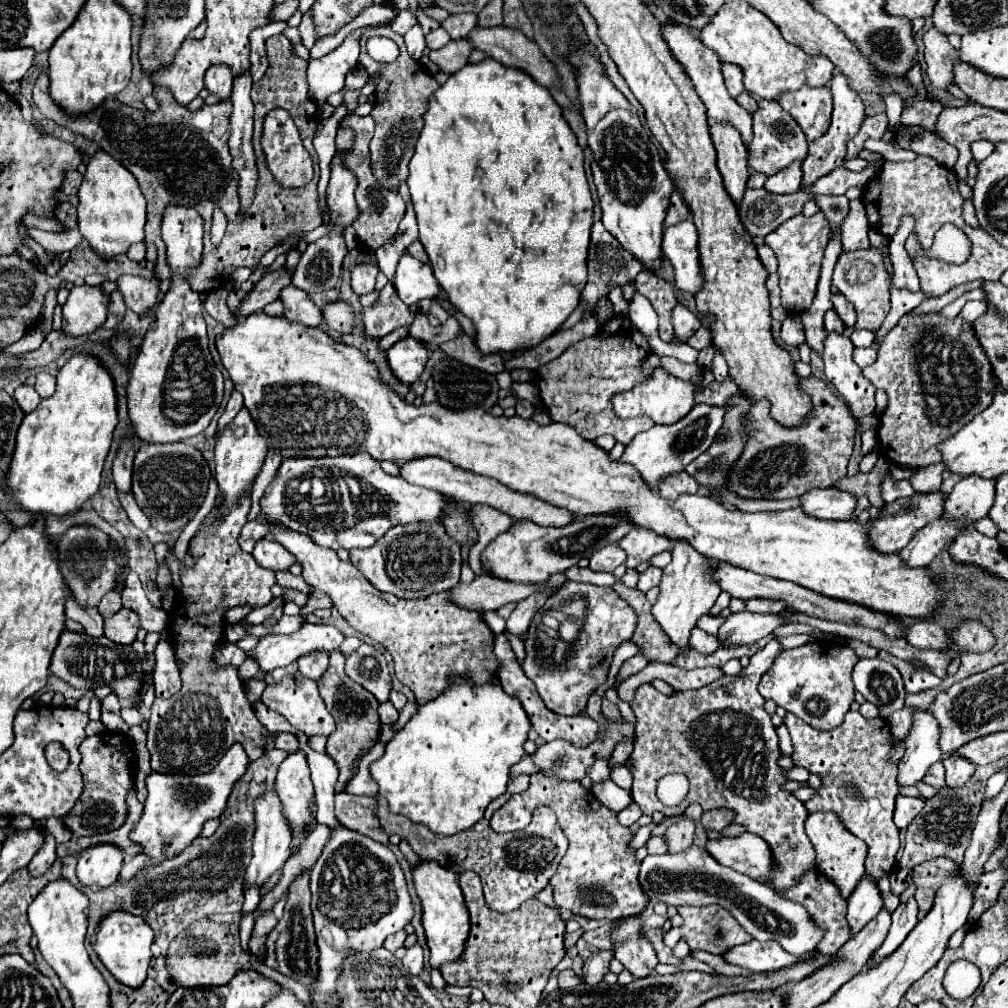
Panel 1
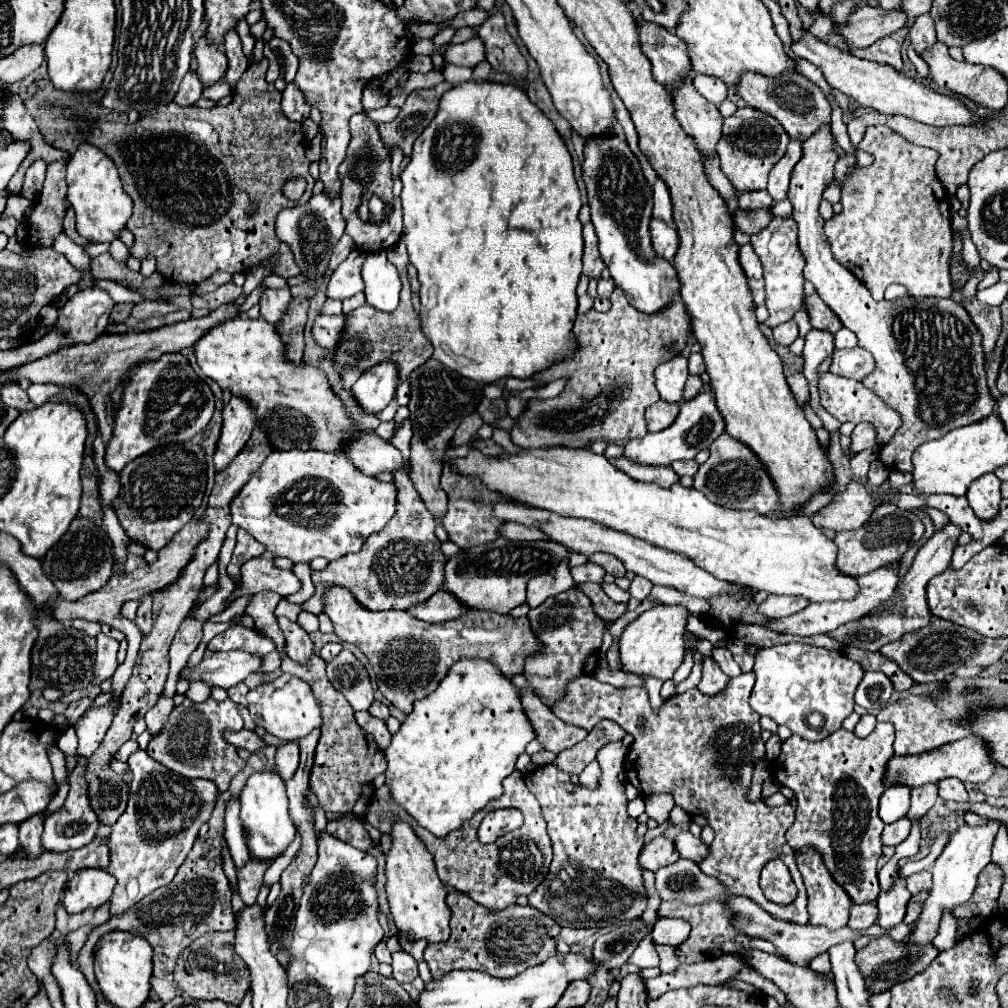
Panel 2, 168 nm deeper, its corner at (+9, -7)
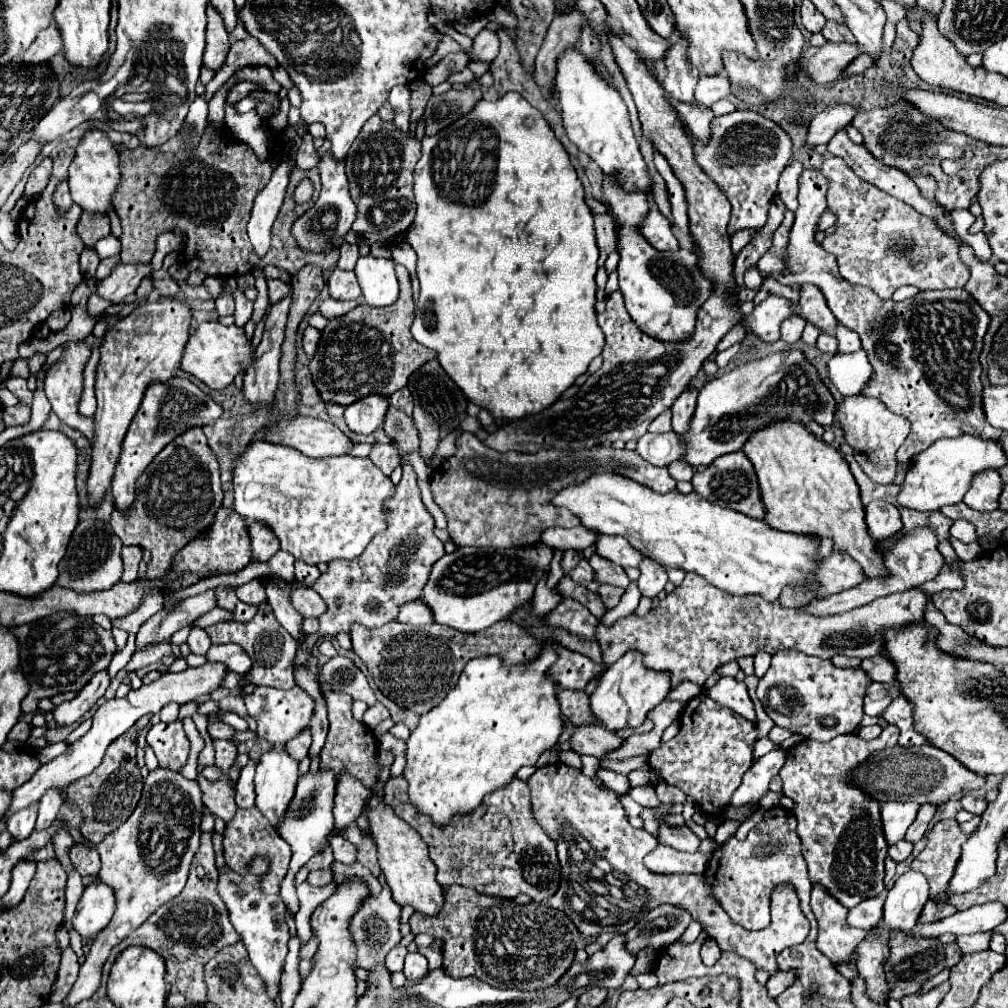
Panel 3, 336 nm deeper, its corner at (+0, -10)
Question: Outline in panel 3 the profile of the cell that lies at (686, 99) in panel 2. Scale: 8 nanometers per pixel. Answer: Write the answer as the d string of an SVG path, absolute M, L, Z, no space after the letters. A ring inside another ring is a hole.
M680 39L676 41L668 51L666 51L666 67L668 67L668 75L662 81L662 87L676 99L682 103L694 103L700 105L694 99L694 87L698 85L700 79L700 71L688 61L686 55L686 41Z

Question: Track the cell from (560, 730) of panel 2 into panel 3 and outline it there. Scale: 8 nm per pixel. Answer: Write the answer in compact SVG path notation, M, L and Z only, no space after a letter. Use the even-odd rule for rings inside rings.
M584 725L584 727L572 727L568 743L572 751L576 751L578 755L594 755L598 759L604 759L606 751L622 745L622 739L616 737L612 731L606 731L606 727Z

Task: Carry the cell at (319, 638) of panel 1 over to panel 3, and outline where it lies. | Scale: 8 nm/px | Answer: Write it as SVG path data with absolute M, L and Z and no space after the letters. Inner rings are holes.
M204 663L202 667L188 667L180 673L164 673L158 681L150 683L150 685L142 685L140 689L130 689L130 693L122 699L110 699L106 703L102 703L96 713L92 715L92 727L86 735L82 735L78 741L74 741L72 745L68 745L68 751L64 755L58 755L54 757L52 761L44 763L36 775L26 781L22 787L18 787L14 793L12 793L12 803L8 807L8 811L4 813L4 821L8 821L8 817L14 813L14 811L22 811L22 807L32 807L34 803L38 803L42 799L42 795L48 791L48 789L58 789L62 795L66 795L66 787L70 787L70 783L74 783L76 779L84 777L84 775L90 775L102 761L104 757L104 751L108 749L108 745L120 737L122 733L126 733L142 715L146 713L158 713L166 703L170 701L176 701L176 703L188 703L188 701L194 701L202 695L210 695L212 691L216 691L224 677L228 675L226 667L222 667L222 663Z

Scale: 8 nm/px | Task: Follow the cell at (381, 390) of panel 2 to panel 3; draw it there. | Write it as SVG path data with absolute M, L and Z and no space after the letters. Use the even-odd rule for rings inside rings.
M368 395L358 403L352 403L350 407L346 407L344 419L352 431L366 435L382 425L382 419L386 417L388 407L390 407L388 397Z

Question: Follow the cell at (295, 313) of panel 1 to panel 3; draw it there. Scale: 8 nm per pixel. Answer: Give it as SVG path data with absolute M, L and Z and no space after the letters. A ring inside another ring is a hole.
M270 279L268 281L270 303L276 303L278 299L284 299L288 293L290 293L290 285L286 285L284 281L280 281L280 279Z

